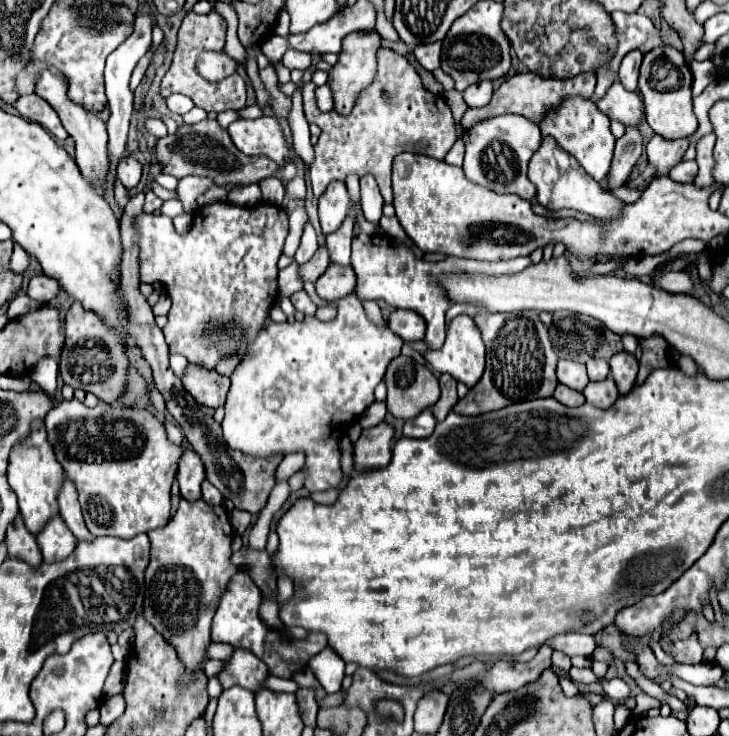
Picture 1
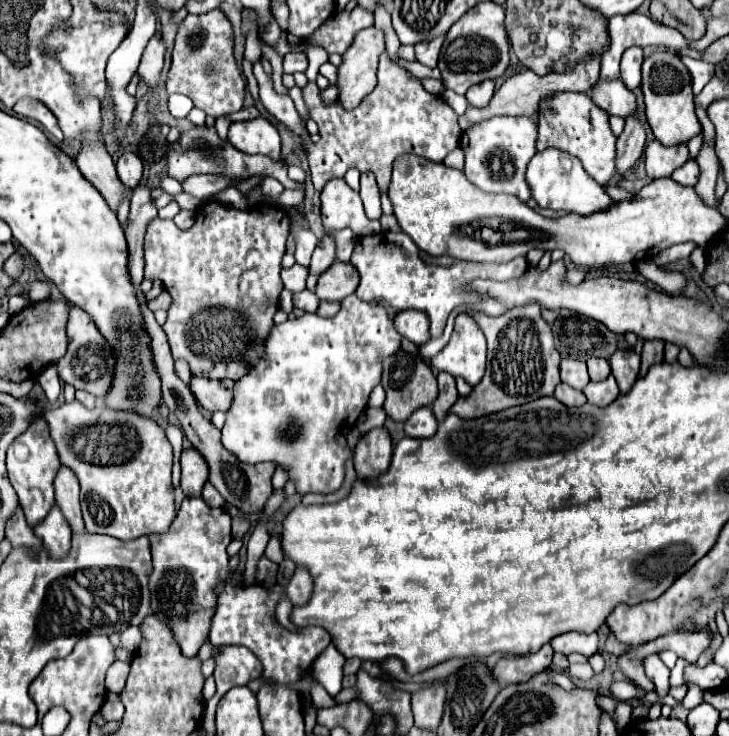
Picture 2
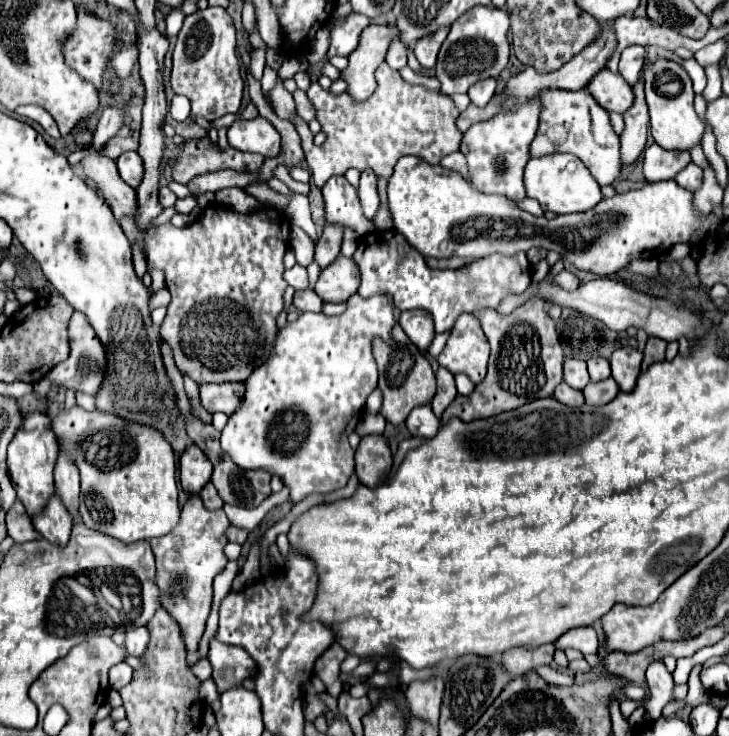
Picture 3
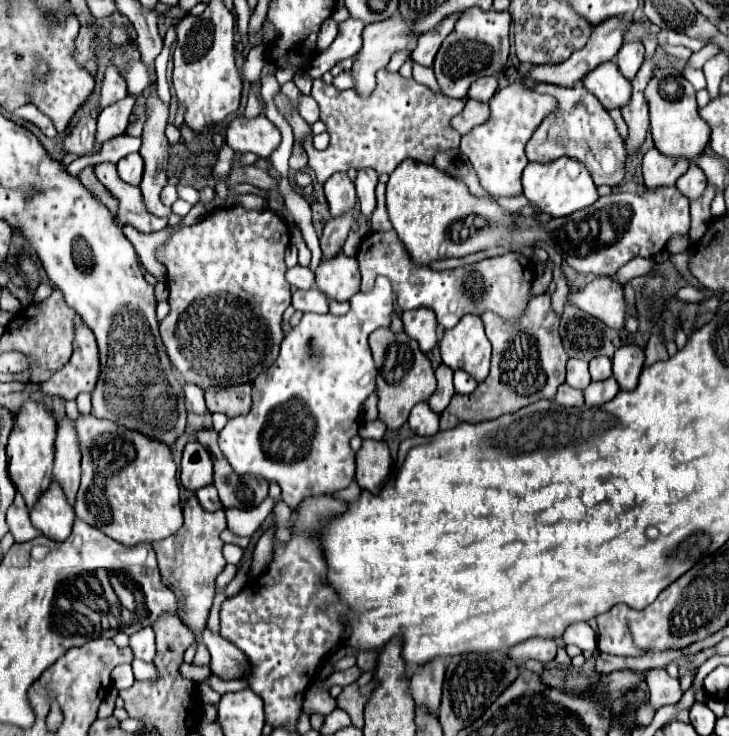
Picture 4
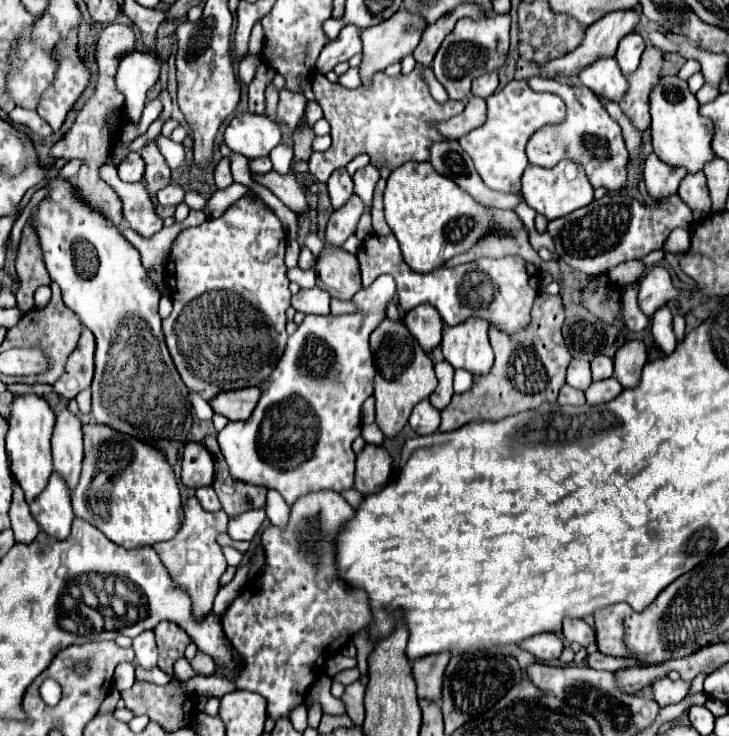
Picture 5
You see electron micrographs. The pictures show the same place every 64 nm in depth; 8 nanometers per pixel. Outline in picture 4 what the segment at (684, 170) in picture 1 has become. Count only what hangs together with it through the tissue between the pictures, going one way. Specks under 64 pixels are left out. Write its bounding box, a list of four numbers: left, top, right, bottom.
[676,164,706,200]

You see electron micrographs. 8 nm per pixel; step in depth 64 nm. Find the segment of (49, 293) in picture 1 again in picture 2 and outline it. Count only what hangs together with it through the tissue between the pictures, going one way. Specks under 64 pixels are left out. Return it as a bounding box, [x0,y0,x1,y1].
[30,280,52,302]

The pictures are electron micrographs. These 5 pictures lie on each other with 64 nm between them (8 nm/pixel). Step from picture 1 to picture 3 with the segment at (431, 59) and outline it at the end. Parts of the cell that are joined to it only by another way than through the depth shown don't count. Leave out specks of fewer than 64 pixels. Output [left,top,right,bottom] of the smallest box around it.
[414,28,448,68]

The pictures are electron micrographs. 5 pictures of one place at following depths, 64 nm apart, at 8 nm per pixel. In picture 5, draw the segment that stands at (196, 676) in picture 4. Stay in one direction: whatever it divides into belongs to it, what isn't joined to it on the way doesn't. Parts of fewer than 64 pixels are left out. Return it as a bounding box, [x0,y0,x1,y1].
[174,658,198,682]

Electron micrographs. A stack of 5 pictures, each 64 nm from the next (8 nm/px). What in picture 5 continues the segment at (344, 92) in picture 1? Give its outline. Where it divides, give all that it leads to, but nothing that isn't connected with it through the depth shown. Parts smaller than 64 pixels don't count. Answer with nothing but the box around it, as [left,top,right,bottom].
[358,10,426,86]

